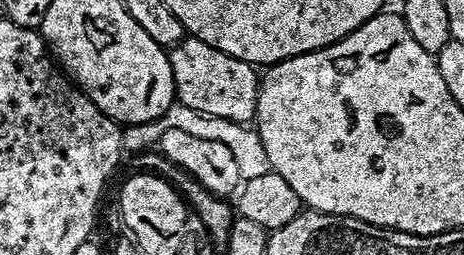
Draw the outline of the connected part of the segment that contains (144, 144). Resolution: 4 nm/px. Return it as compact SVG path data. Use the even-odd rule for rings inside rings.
M179 104L171 106L155 122L143 122L137 126L127 127L122 134L123 149L132 150L131 152L147 151L149 148L155 147L159 143L162 132L166 132L170 128L178 128L182 132L199 136L201 140L218 140L218 144L226 144L226 148L230 148L230 152L234 152L234 160L238 163L238 172L244 182L254 180L254 176L266 176L272 170L270 156L266 156L266 148L255 129L249 128L242 122L210 116Z

